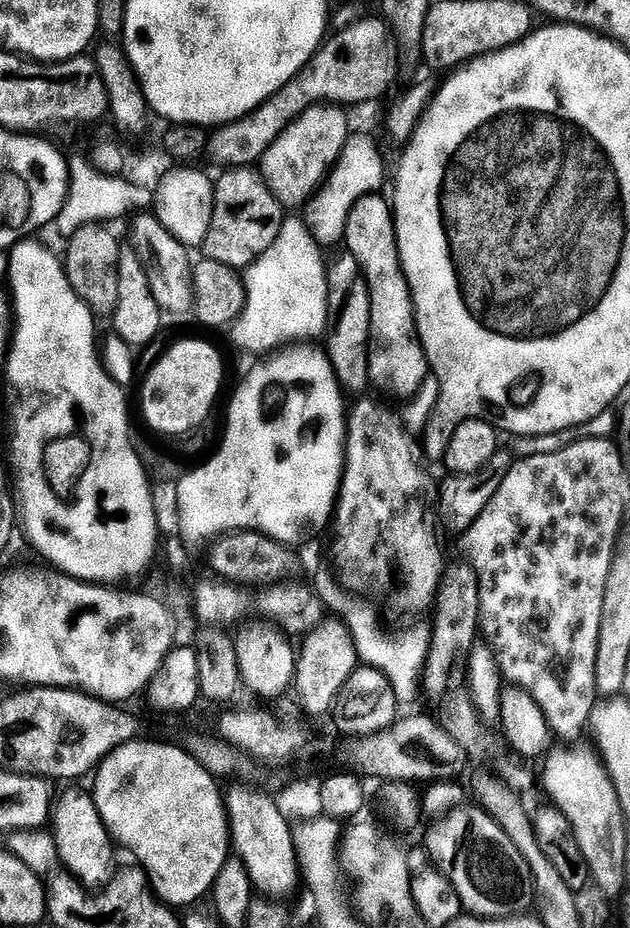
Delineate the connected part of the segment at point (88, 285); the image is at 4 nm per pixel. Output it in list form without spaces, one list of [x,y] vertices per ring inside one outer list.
[[[103,223],[81,226],[67,241],[68,257],[65,255],[62,260],[70,286],[84,299],[86,306],[97,318],[111,318],[118,306],[118,266],[122,245],[108,228],[111,227]]]

